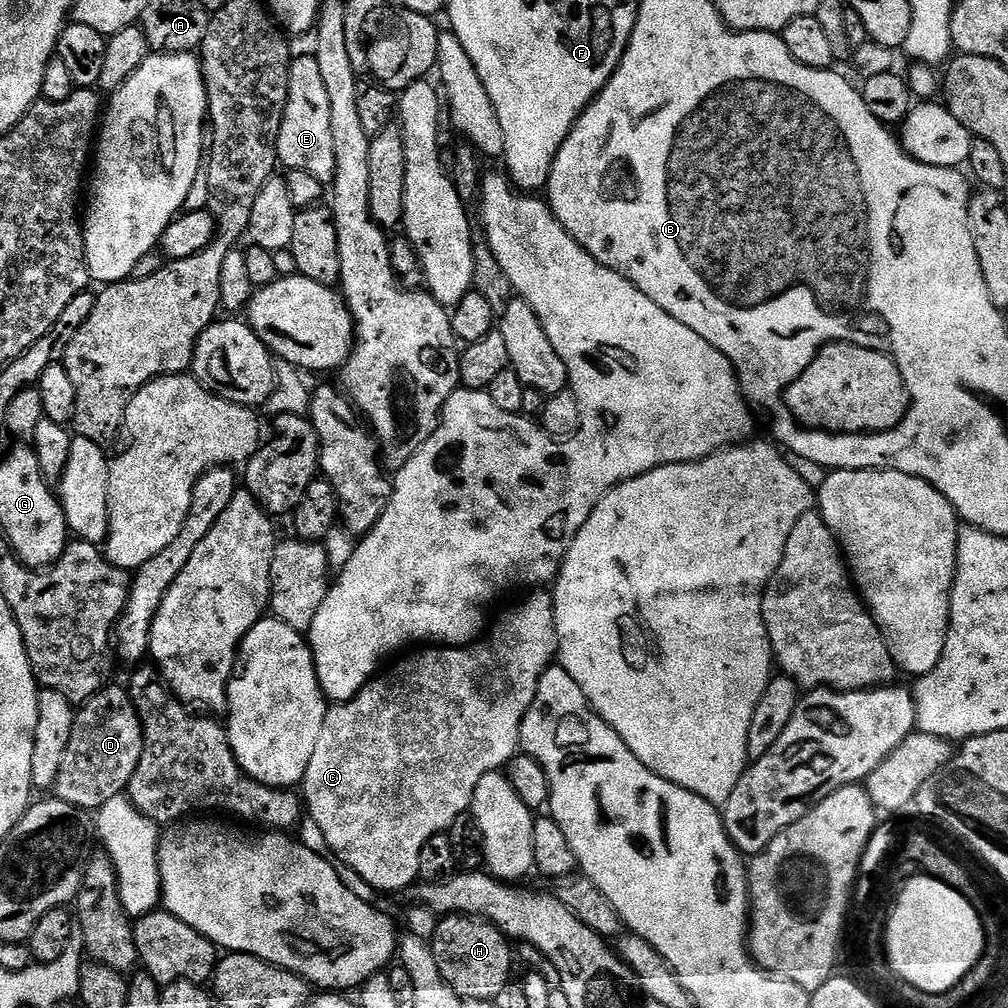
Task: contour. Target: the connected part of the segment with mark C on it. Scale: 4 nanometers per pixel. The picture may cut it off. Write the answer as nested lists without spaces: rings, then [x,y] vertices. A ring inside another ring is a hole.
[[[532,590],[521,604],[513,606],[496,620],[496,625],[487,629],[483,638],[463,648],[447,646],[424,646],[419,650],[409,651],[409,656],[401,655],[396,665],[387,672],[381,671],[372,677],[364,689],[344,704],[332,704],[322,722],[322,734],[318,734],[318,743],[314,746],[314,755],[310,757],[310,766],[306,766],[306,774],[302,781],[302,800],[306,805],[307,815],[318,827],[328,843],[329,853],[347,871],[358,874],[377,893],[400,892],[412,887],[418,880],[418,854],[422,854],[422,846],[430,842],[430,838],[447,833],[459,816],[469,811],[468,803],[472,800],[471,816],[476,820],[478,830],[484,843],[483,867],[501,882],[520,882],[524,875],[534,868],[534,812],[533,809],[518,798],[514,786],[510,786],[507,775],[503,771],[492,772],[495,768],[503,769],[520,748],[520,727],[526,718],[526,710],[534,702],[534,694],[538,694],[538,682],[542,674],[553,663],[557,655],[556,647],[556,610],[552,606],[552,592],[548,590]]]

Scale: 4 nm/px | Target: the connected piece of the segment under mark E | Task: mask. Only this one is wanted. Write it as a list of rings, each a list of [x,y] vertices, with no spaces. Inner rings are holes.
[[[315,56],[293,59],[288,79],[288,101],[278,134],[276,154],[279,163],[283,167],[285,164],[285,169],[301,168],[306,174],[314,174],[318,182],[331,185],[336,159],[334,134],[330,134],[330,98],[326,94],[326,85],[322,82]]]

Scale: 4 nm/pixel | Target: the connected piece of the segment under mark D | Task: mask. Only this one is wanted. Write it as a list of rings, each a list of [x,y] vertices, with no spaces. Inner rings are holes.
[[[105,687],[77,709],[71,744],[53,785],[55,797],[76,808],[95,812],[106,802],[123,795],[141,761],[144,731],[133,712],[133,702],[125,687]]]

